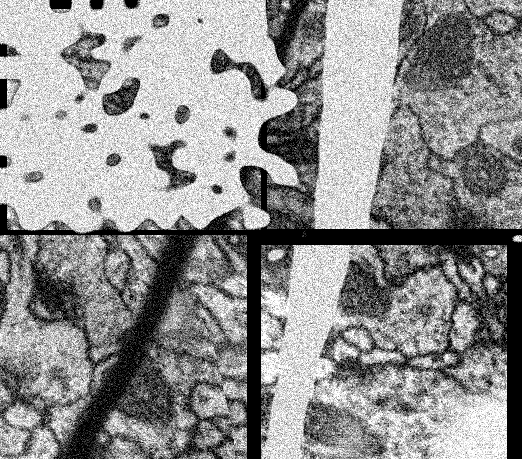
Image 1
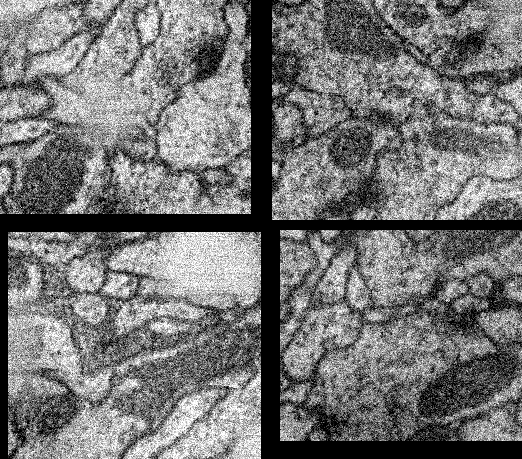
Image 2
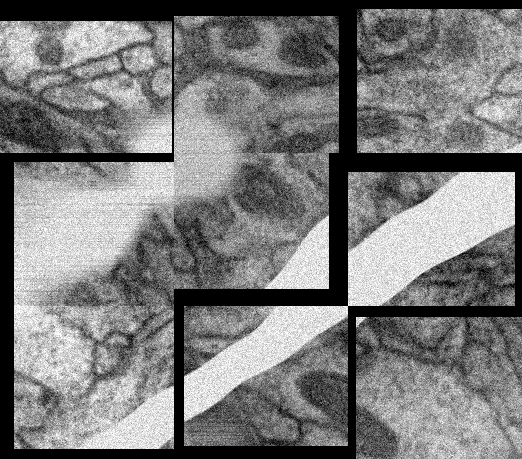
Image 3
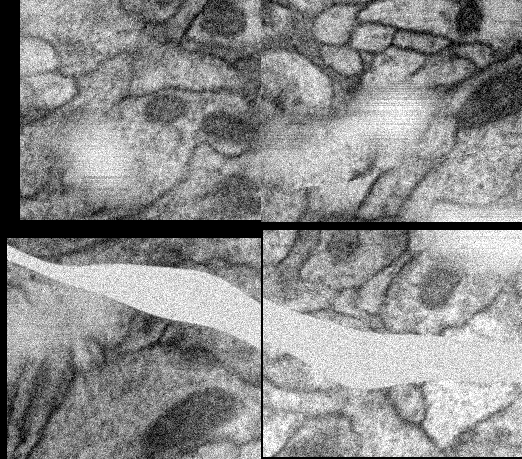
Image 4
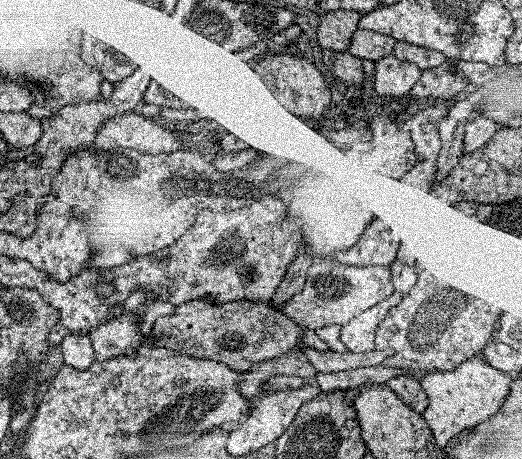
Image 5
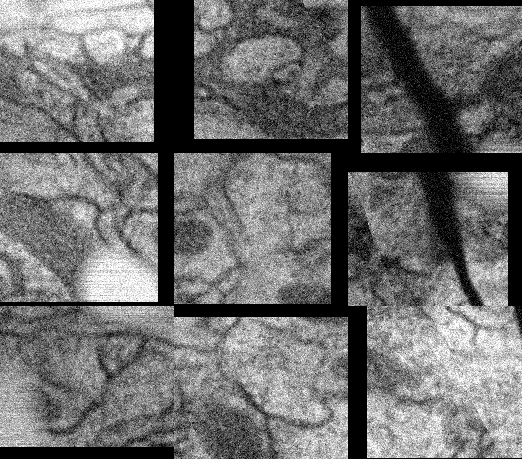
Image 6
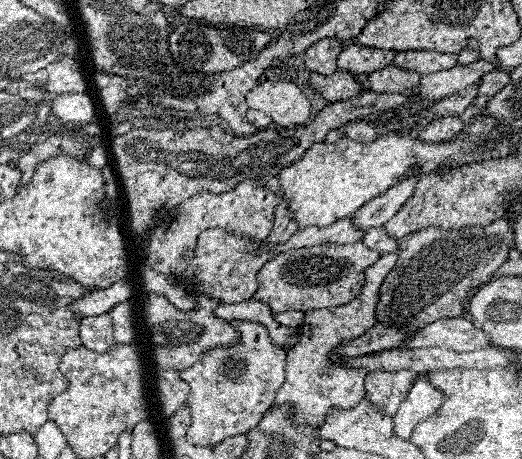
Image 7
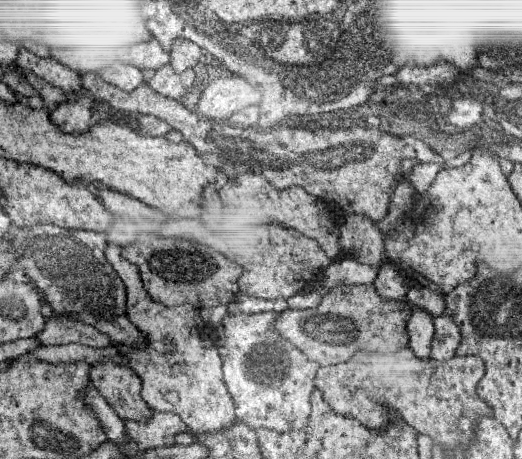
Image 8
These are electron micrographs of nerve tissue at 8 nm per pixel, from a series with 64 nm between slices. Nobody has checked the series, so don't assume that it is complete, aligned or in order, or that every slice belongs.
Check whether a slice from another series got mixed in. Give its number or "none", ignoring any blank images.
none

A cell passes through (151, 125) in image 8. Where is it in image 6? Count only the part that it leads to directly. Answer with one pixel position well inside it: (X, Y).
(121, 96)

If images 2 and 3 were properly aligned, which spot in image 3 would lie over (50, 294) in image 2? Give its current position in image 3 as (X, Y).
(196, 57)

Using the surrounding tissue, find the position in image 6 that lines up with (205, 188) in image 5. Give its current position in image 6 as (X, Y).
(322, 118)

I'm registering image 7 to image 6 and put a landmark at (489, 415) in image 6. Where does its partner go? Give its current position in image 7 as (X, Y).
(115, 407)

